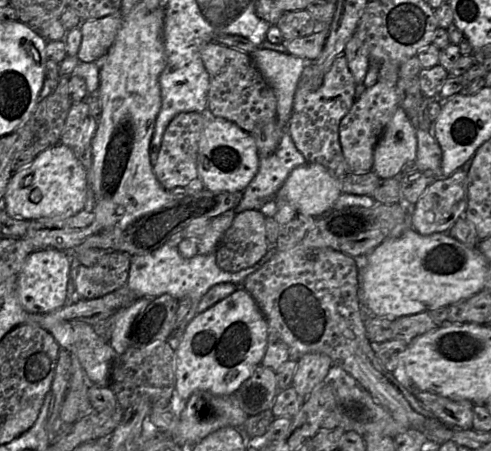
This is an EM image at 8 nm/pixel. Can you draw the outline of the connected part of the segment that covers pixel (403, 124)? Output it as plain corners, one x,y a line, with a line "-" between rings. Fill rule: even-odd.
399,107
374,150
373,172
381,179
395,178
404,166
416,160
416,129

